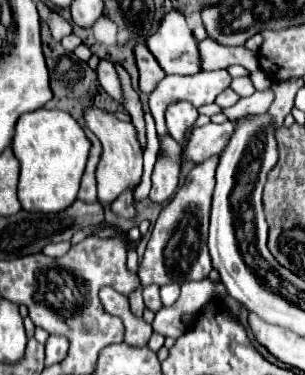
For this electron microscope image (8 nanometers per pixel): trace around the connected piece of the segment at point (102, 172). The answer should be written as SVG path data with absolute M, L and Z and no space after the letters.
M86 108L84 110L84 126L96 134L96 138L102 142L102 154L96 168L96 180L98 180L98 200L102 202L114 202L124 190L136 188L142 178L142 150L136 138L136 130L132 122L118 120L112 112L100 110L100 108Z

